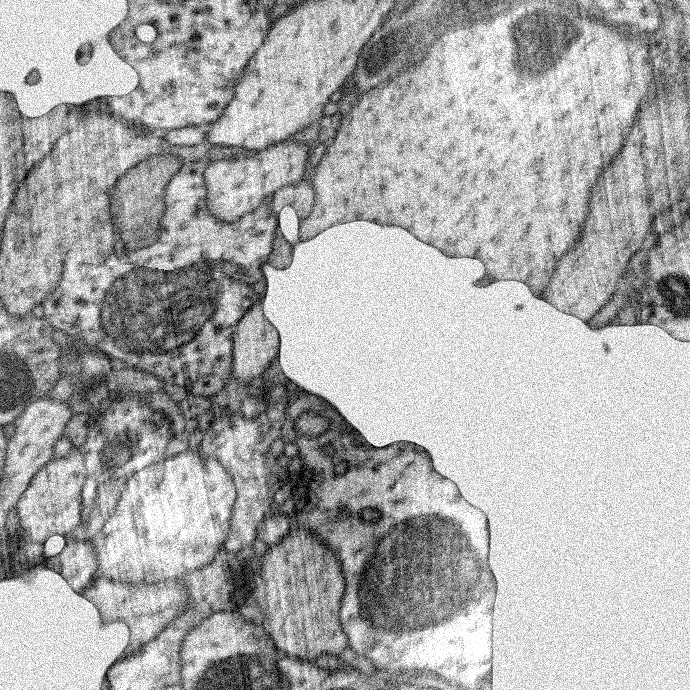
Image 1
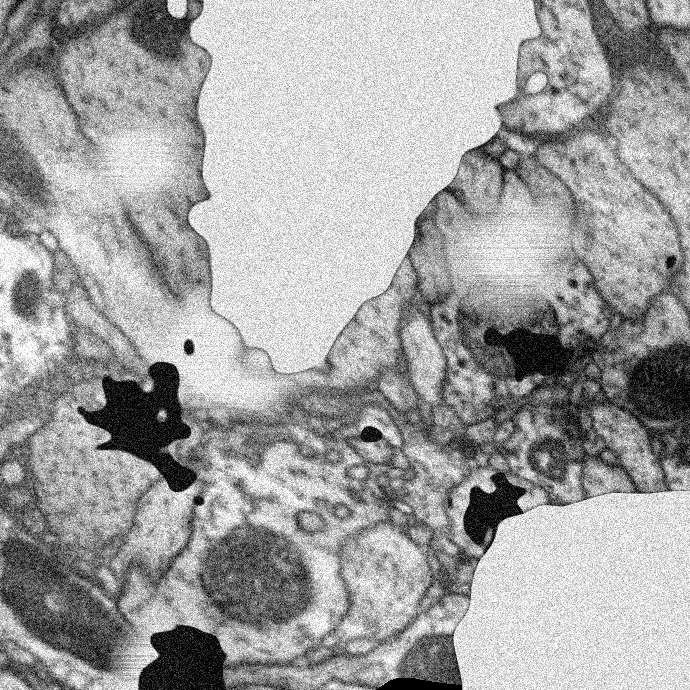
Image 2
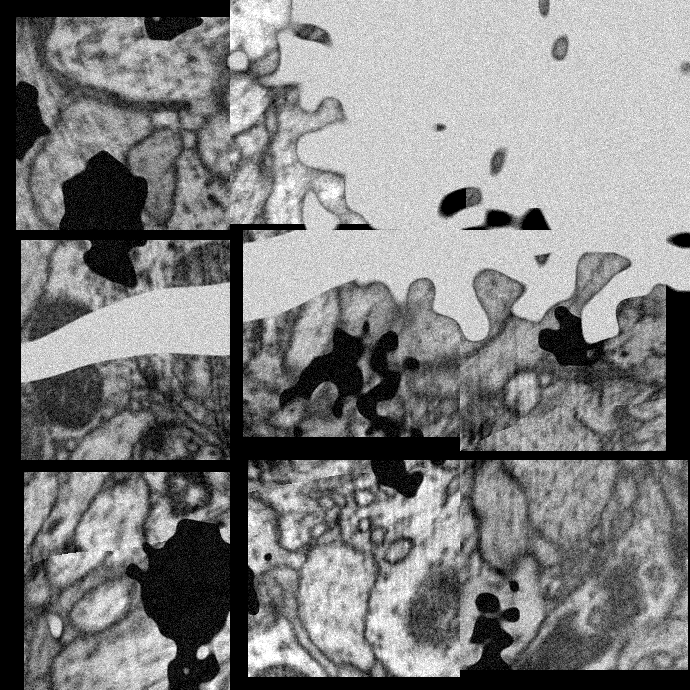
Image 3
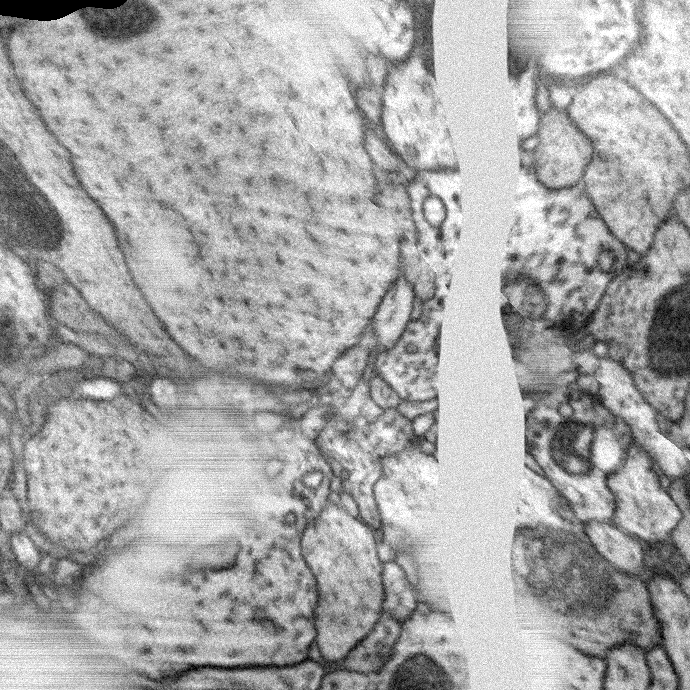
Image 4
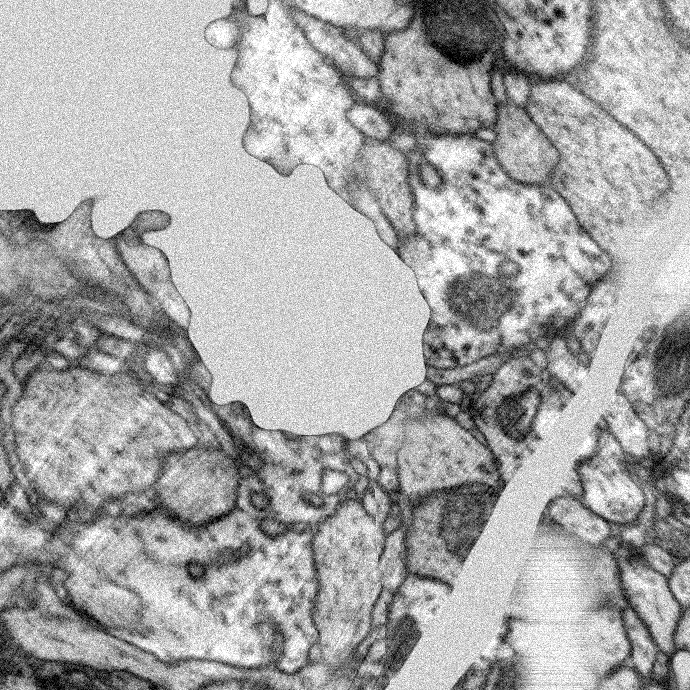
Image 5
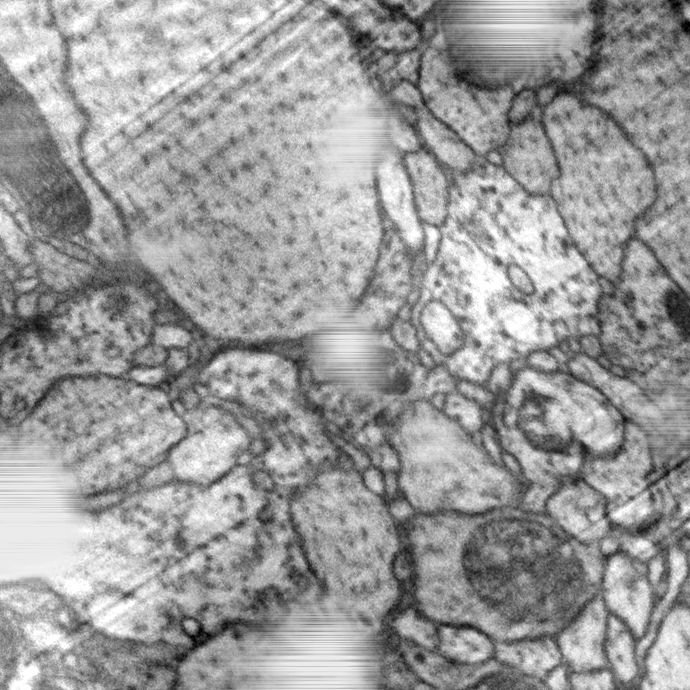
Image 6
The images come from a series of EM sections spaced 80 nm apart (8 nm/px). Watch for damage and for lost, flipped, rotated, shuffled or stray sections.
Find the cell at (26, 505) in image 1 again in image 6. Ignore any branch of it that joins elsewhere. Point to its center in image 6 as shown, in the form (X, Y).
(622, 477)

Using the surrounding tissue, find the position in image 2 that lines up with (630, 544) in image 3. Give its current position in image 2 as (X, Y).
(16, 544)

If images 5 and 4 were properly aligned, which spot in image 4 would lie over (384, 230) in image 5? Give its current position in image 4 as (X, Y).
(411, 291)

